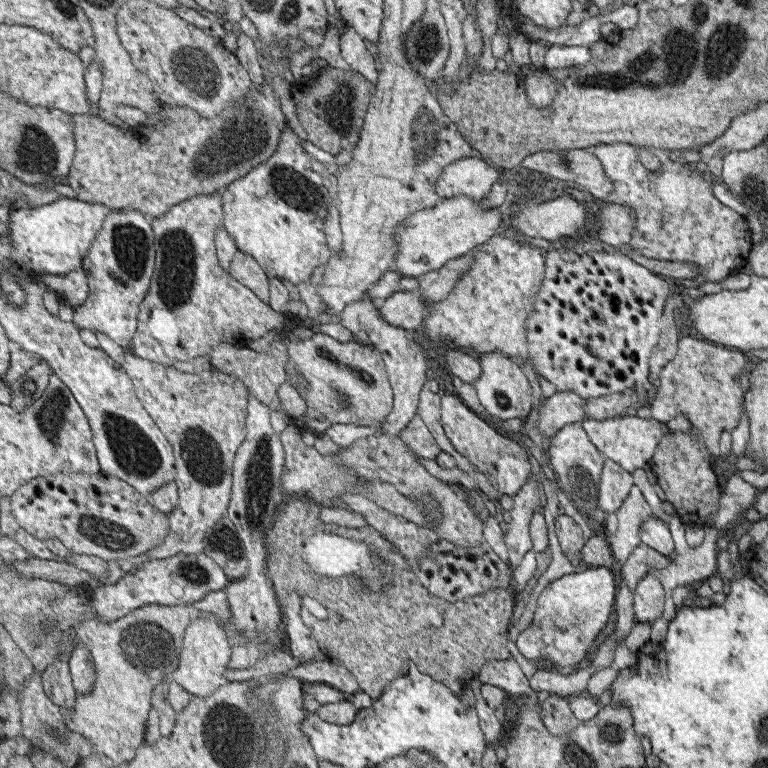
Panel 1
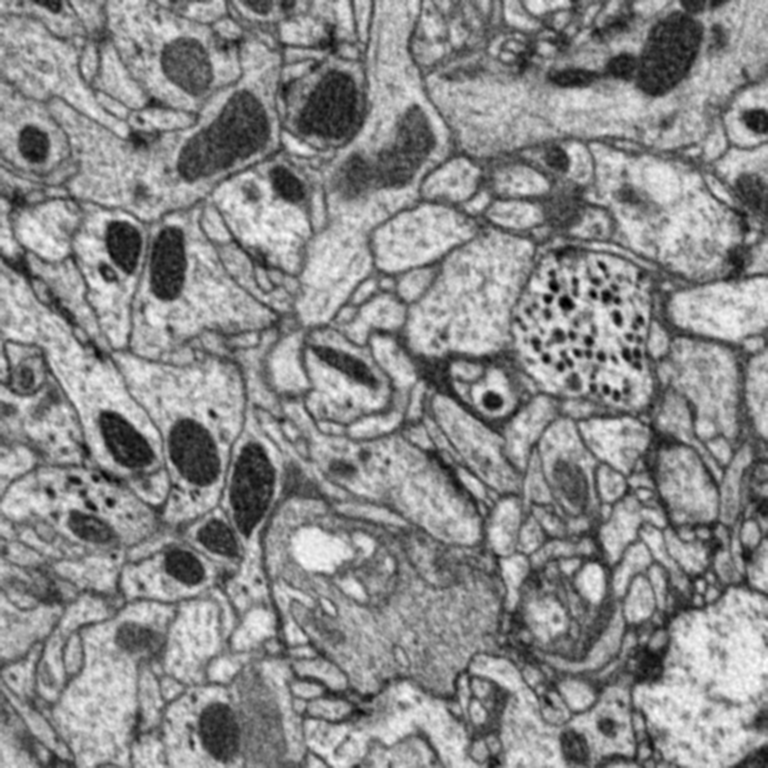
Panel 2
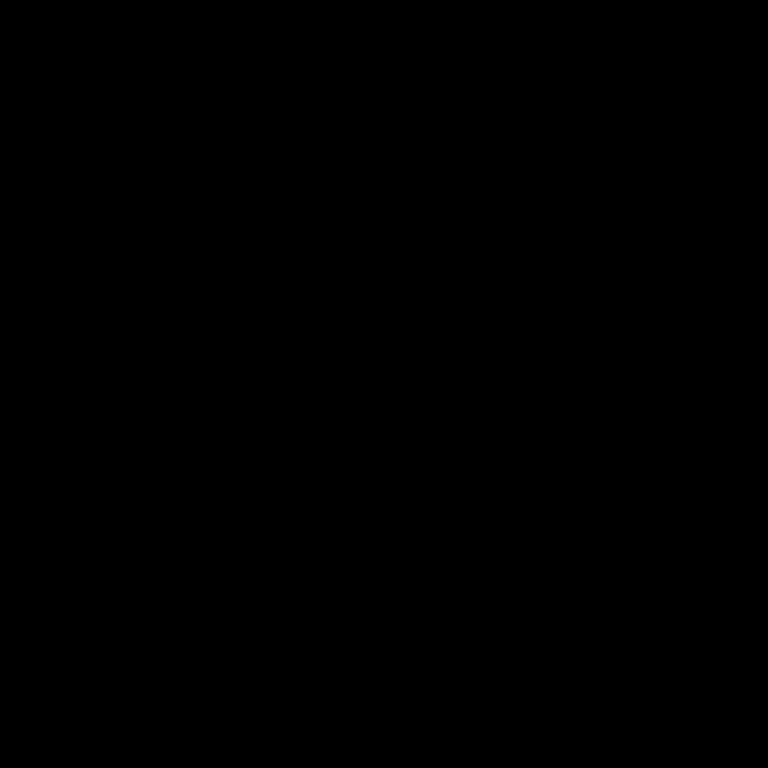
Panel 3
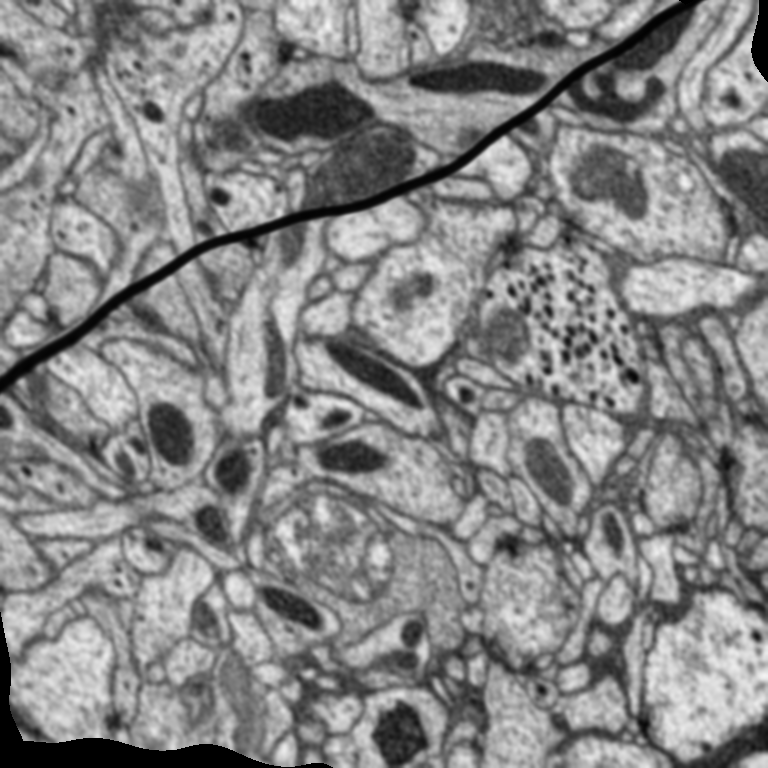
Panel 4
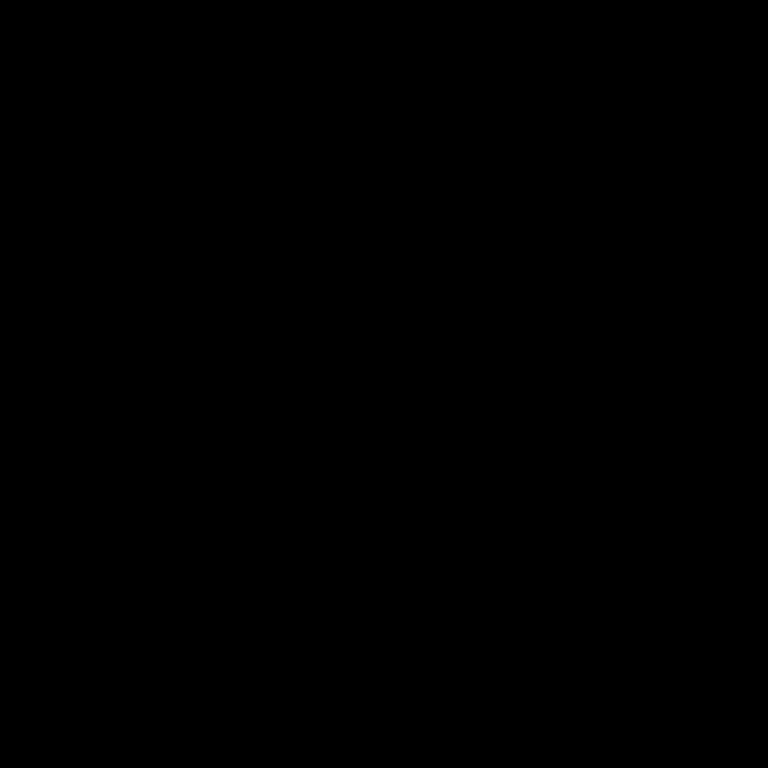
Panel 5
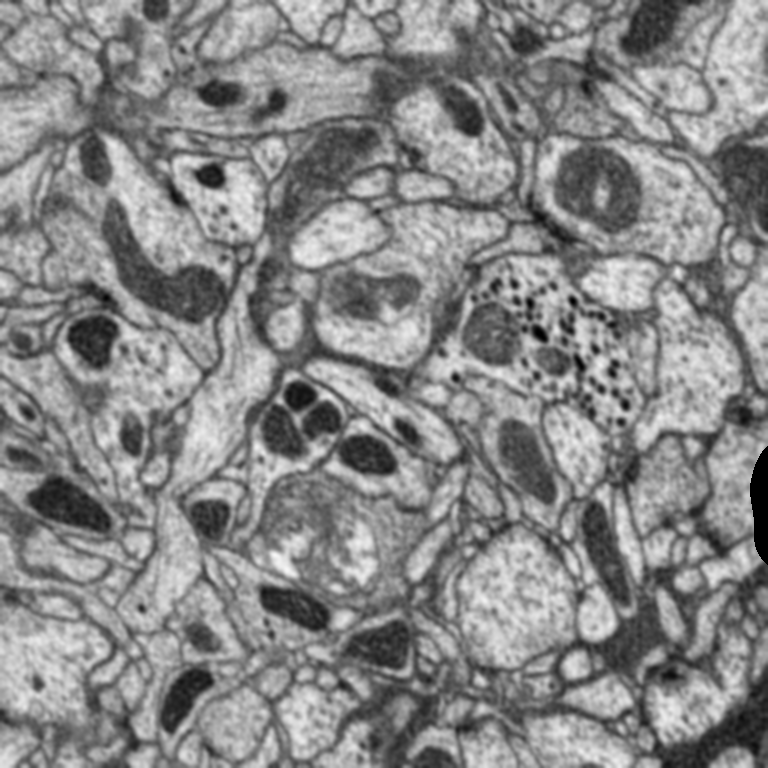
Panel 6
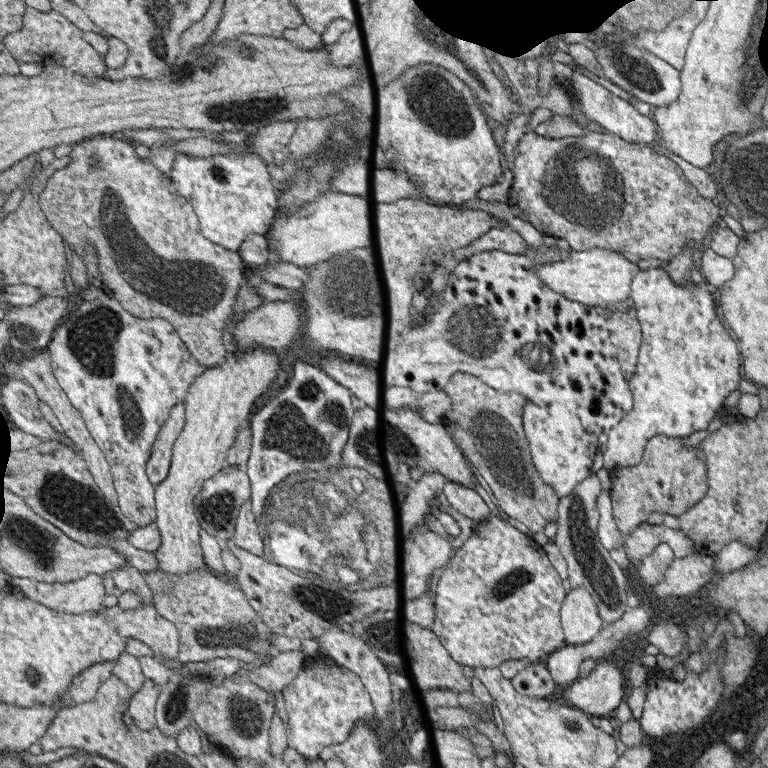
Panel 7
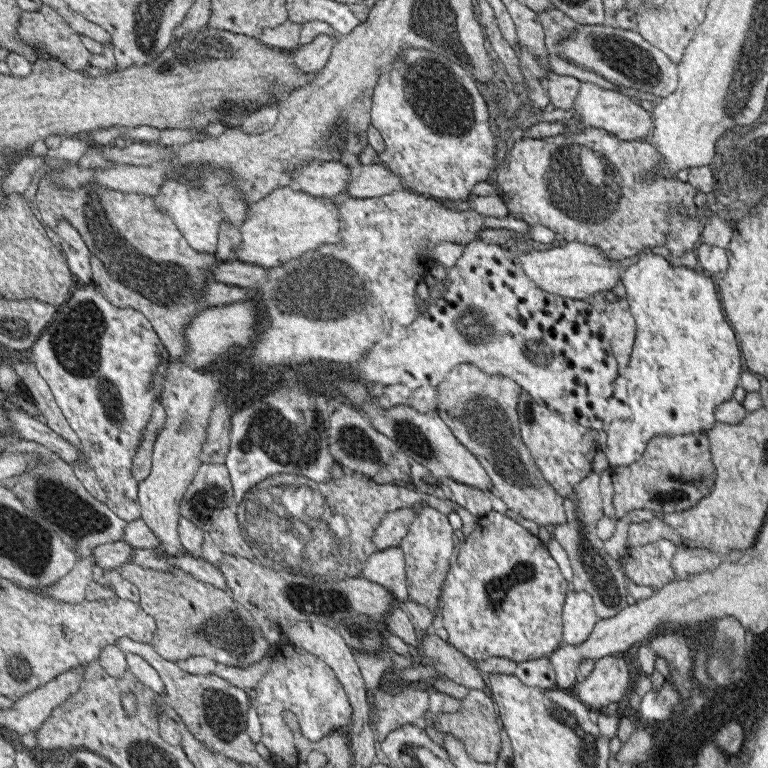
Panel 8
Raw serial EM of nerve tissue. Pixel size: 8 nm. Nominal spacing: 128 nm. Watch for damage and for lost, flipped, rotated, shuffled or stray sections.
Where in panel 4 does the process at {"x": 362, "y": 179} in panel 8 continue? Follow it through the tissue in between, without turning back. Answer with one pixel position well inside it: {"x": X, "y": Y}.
{"x": 445, "y": 187}

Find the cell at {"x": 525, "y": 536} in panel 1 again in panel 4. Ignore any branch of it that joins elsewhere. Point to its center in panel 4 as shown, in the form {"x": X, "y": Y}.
{"x": 469, "y": 525}

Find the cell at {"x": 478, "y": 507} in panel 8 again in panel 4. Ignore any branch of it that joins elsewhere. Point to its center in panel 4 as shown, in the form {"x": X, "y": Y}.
{"x": 495, "y": 488}

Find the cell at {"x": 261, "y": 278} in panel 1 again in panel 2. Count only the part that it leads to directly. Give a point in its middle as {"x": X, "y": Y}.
{"x": 234, "y": 256}

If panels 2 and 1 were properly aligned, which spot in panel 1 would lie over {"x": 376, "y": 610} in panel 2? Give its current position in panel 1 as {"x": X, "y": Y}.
{"x": 376, "y": 610}

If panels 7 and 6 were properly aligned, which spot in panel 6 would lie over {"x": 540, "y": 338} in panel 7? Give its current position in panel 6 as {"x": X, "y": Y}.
{"x": 546, "y": 337}

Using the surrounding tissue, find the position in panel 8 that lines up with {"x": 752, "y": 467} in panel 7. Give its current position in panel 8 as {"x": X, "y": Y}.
{"x": 758, "y": 466}

